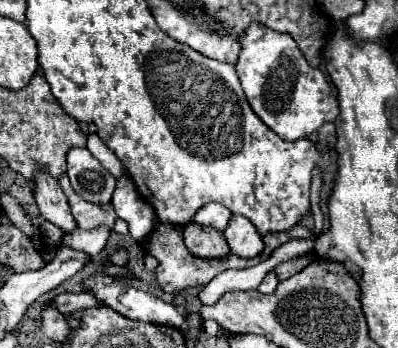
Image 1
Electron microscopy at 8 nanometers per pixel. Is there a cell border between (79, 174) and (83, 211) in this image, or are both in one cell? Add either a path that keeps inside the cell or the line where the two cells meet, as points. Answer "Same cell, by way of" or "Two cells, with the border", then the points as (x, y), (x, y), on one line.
Two cells, with the border (67, 173), (72, 188), (74, 188), (74, 190), (80, 196), (82, 196), (82, 198), (85, 201), (101, 205), (111, 203)

